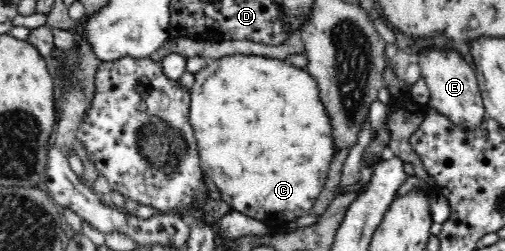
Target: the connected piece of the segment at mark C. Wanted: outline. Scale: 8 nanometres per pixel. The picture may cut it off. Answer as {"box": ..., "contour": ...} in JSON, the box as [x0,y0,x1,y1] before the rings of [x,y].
{"box":[188,53,336,222],"contour":[[[242,53],[224,55],[220,59],[208,61],[198,73],[194,74],[194,83],[188,94],[190,94],[188,124],[194,130],[196,149],[200,153],[200,161],[202,161],[200,167],[203,169],[203,173],[214,181],[220,199],[231,207],[231,211],[239,211],[261,222],[268,219],[281,219],[284,222],[289,222],[296,217],[313,213],[313,205],[326,185],[328,170],[336,149],[330,116],[320,101],[318,83],[314,81],[314,77],[310,73],[306,73],[304,69],[298,69],[294,65],[286,65],[284,61],[270,59],[270,57],[254,57],[254,55],[248,57]]]}

